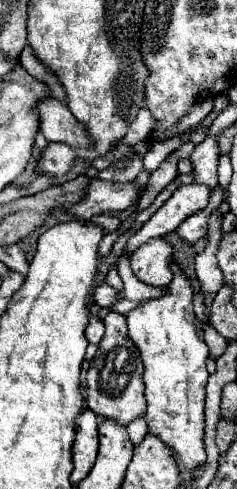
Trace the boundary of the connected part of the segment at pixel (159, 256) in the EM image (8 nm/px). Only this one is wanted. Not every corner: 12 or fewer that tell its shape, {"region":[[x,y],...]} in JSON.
{"region":[[156,236],[134,250],[130,266],[142,282],[164,286],[170,242]]}

